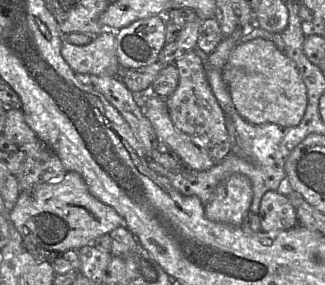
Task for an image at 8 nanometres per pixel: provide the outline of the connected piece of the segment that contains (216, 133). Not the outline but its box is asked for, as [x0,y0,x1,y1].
[166,50,232,164]

